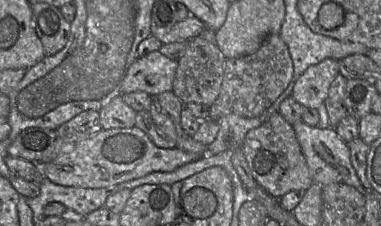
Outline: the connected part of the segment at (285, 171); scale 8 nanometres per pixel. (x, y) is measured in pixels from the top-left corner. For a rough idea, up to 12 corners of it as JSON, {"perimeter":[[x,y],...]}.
{"perimeter":[[277,112],[241,148],[275,199],[314,183],[292,125]]}

